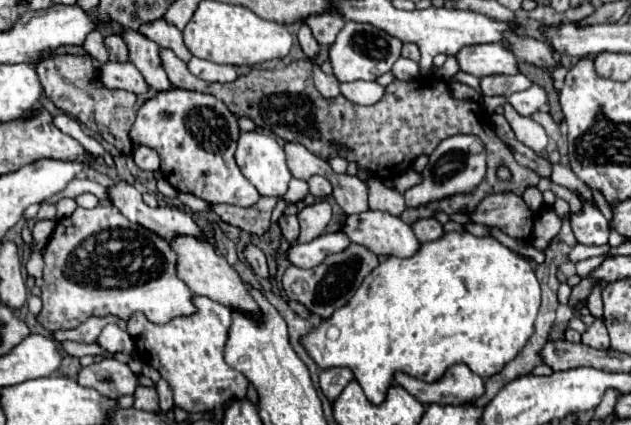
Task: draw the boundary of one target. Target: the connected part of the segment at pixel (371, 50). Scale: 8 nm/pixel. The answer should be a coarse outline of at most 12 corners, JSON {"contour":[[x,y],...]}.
{"contour":[[347,21],[329,47],[341,83],[391,71],[403,43]]}

